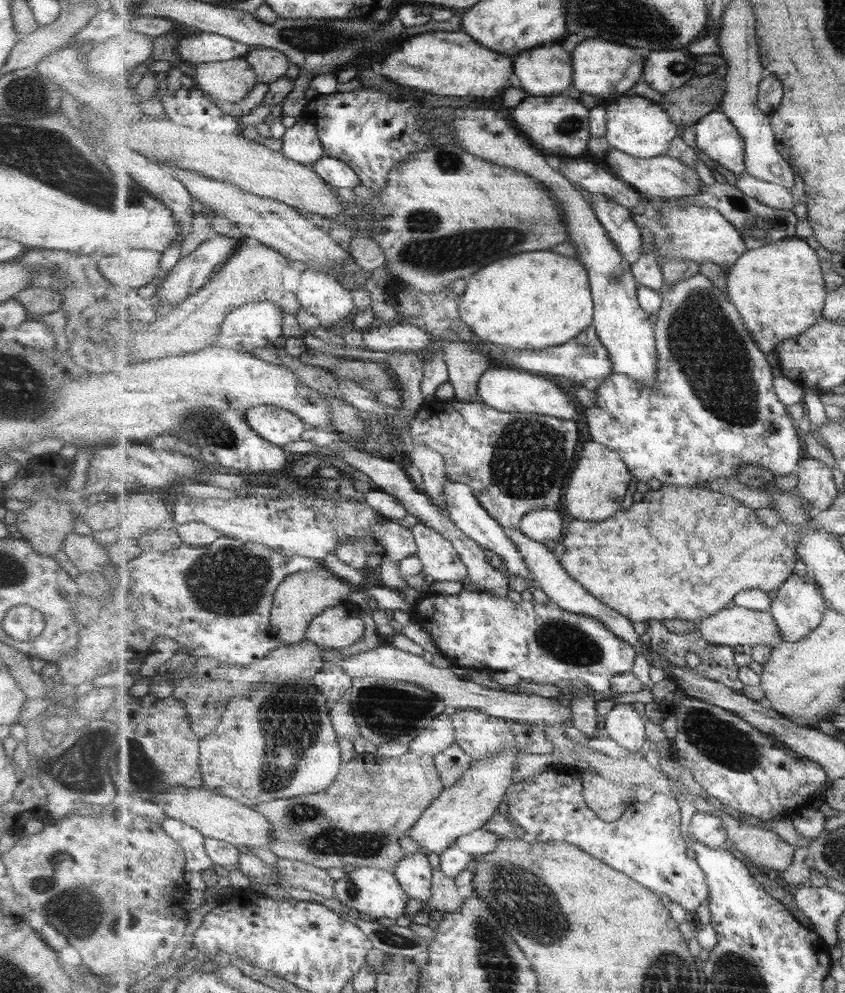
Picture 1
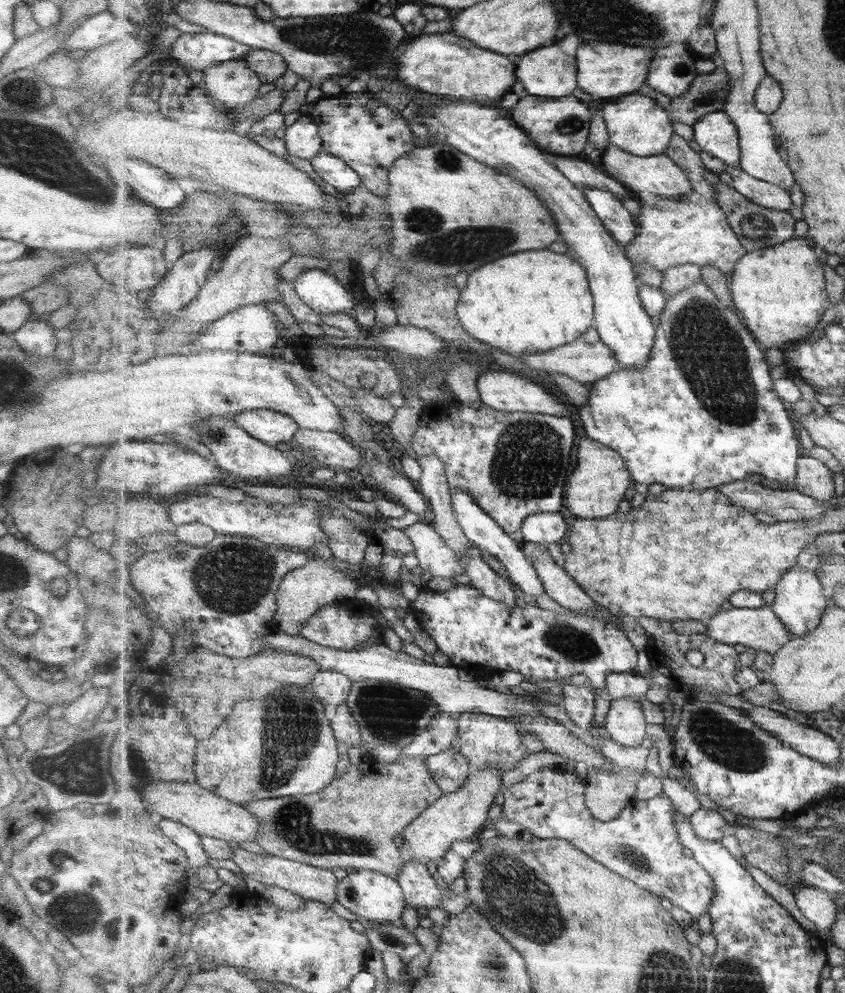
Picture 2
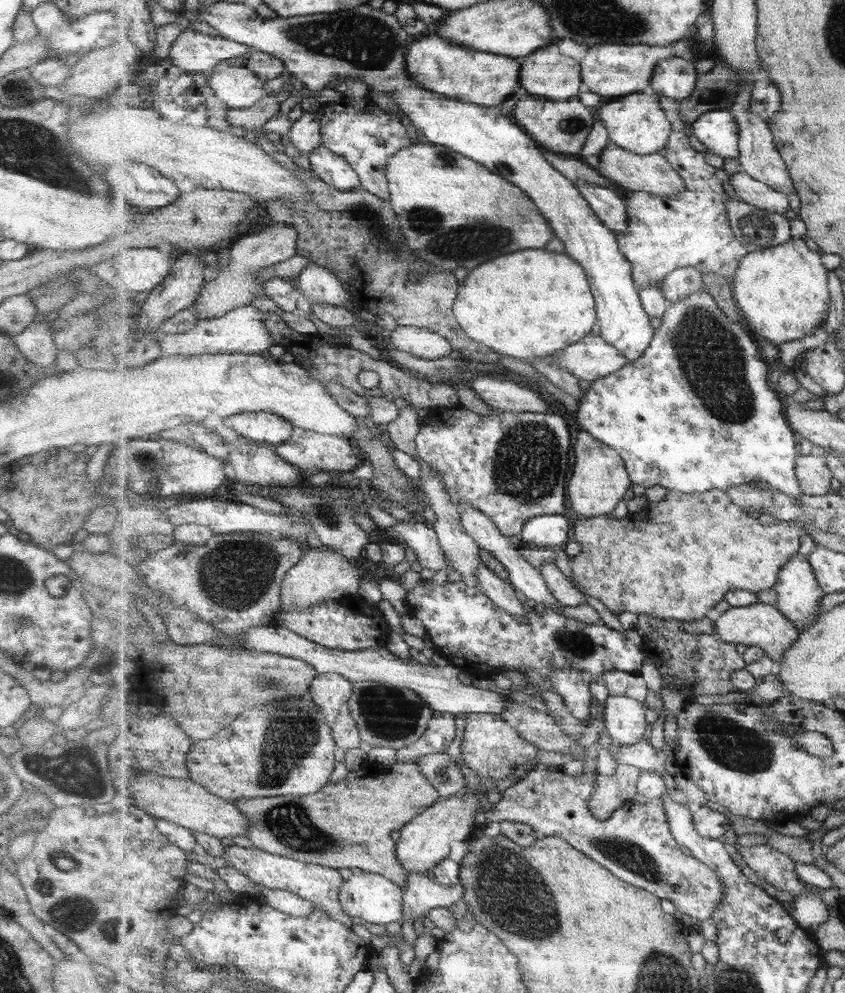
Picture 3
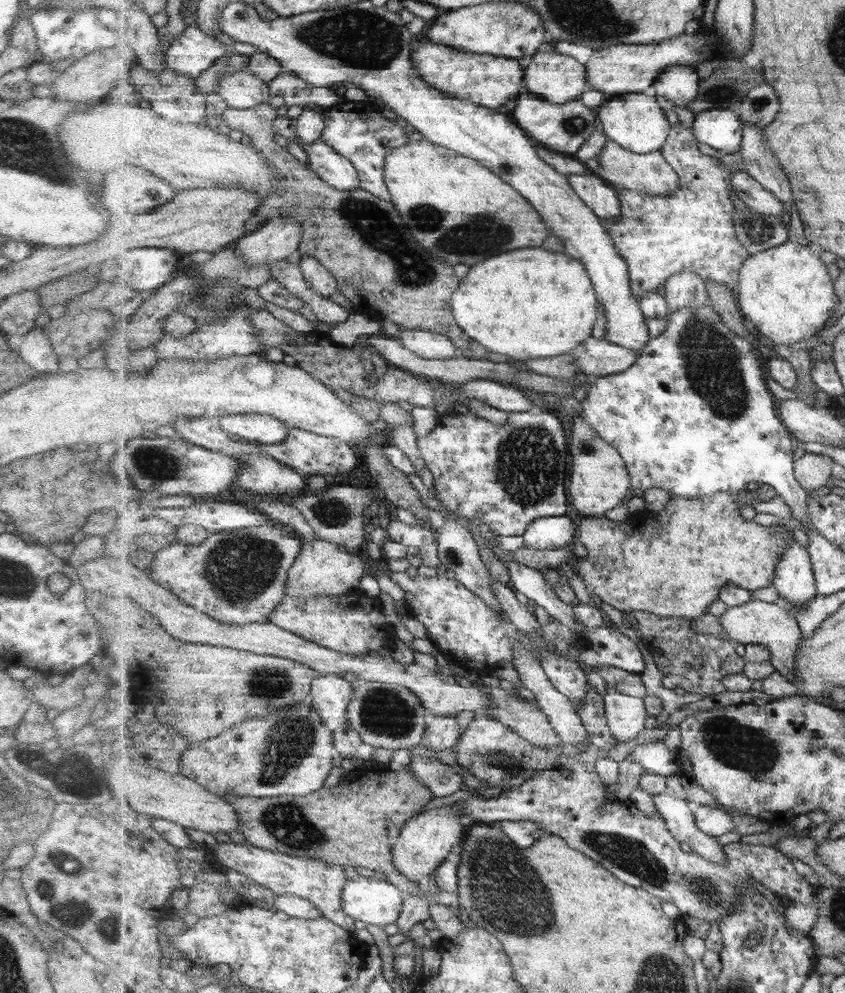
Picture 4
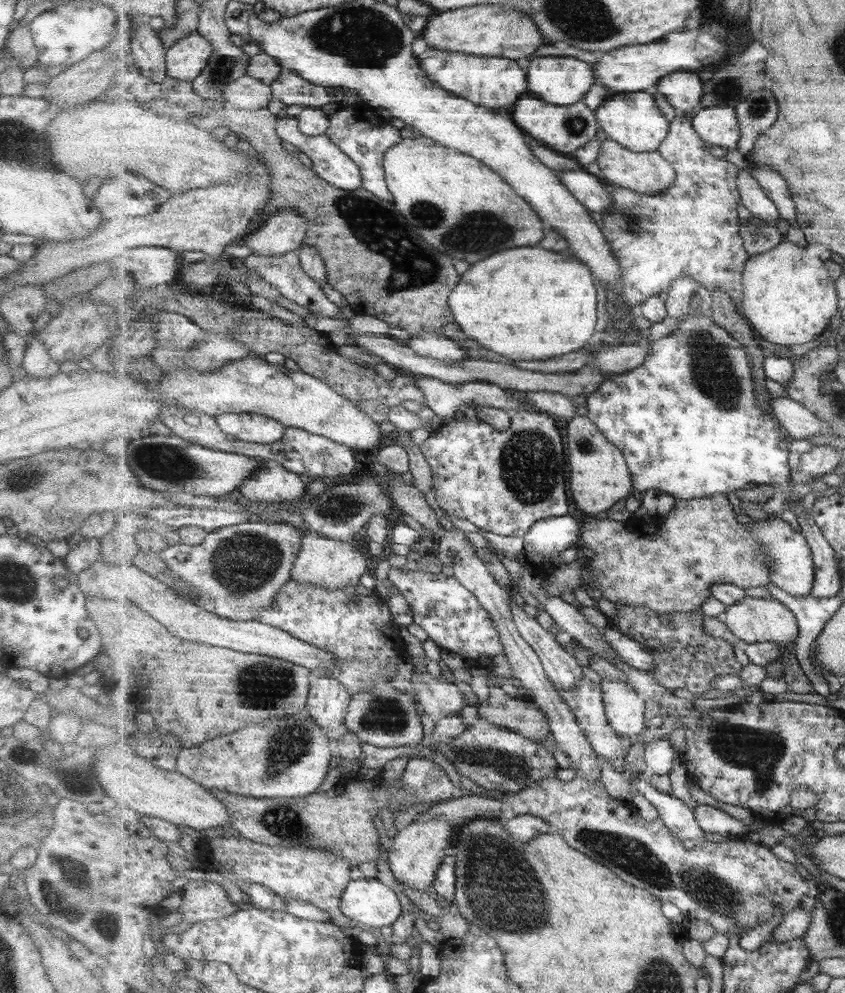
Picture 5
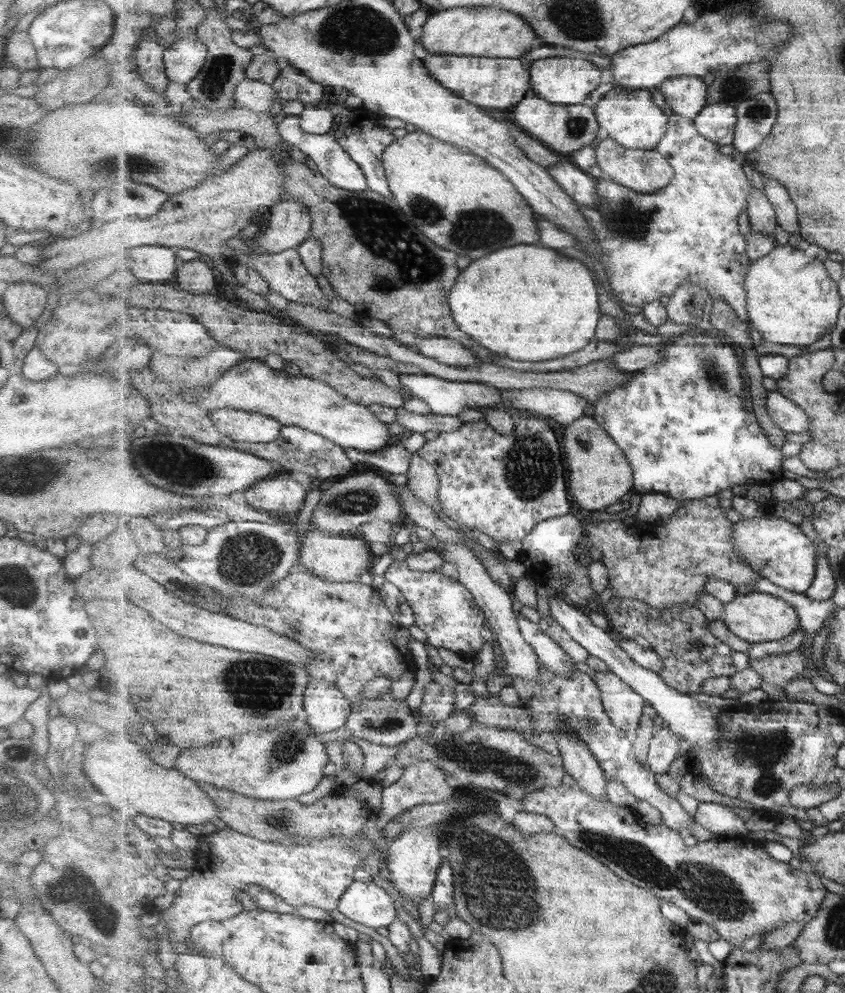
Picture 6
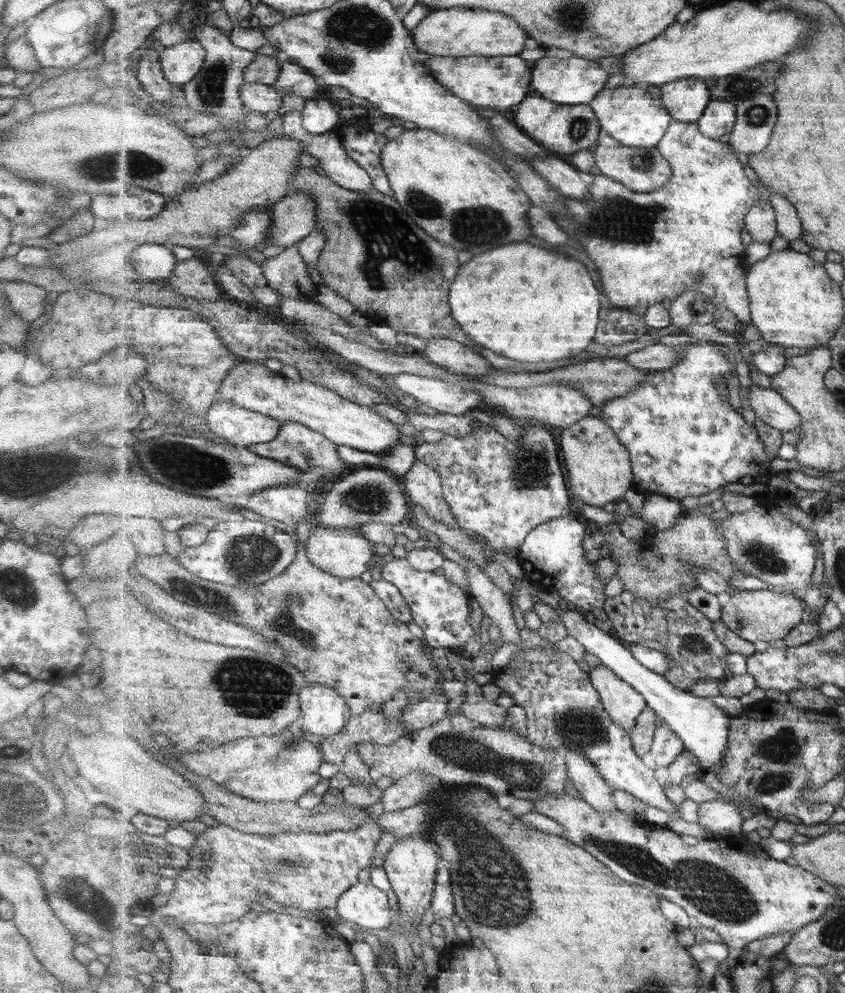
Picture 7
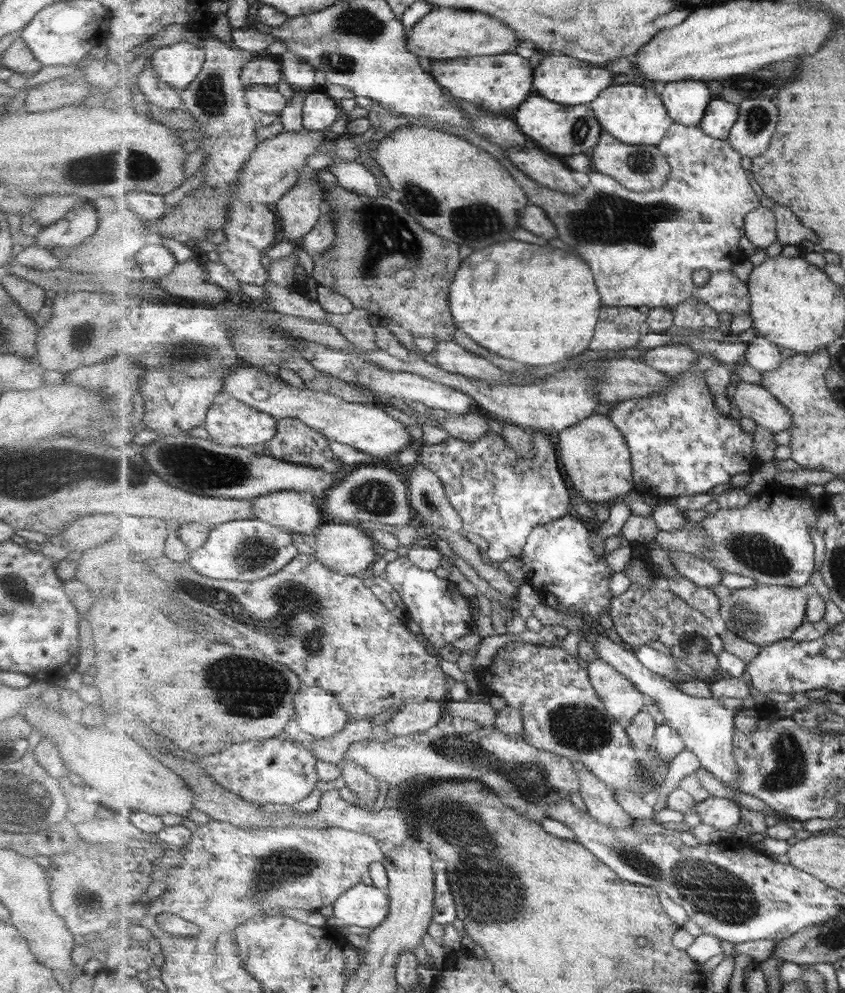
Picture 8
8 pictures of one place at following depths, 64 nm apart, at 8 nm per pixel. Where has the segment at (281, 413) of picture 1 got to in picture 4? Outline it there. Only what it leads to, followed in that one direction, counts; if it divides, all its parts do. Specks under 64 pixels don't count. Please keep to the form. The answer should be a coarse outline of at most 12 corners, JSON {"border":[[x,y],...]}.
{"border":[[267,414],[227,415],[219,426],[242,440],[279,444],[286,422]]}

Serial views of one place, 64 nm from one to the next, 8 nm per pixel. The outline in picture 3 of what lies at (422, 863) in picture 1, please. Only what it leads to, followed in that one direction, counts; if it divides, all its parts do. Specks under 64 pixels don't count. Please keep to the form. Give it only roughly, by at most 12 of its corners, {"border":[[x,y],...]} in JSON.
{"border":[[407,871],[404,921],[462,899],[425,873]]}

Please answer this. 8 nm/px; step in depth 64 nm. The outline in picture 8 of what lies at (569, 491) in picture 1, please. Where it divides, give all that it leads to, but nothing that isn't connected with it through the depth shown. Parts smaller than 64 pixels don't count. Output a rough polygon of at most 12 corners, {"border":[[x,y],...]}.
{"border":[[609,415],[559,434],[587,503],[636,490],[630,446]]}

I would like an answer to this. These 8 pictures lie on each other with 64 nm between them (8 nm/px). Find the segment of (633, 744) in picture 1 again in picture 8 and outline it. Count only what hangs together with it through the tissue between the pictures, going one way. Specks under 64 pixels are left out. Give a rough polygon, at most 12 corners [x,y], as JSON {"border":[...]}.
{"border":[[603,659],[586,668],[607,710],[624,726],[647,696]]}

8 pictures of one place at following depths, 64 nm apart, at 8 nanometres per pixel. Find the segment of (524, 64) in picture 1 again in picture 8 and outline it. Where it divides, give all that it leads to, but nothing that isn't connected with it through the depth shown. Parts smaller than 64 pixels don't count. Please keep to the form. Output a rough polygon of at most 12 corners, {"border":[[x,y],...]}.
{"border":[[545,54],[534,90],[565,106],[589,105],[613,86],[605,67]]}

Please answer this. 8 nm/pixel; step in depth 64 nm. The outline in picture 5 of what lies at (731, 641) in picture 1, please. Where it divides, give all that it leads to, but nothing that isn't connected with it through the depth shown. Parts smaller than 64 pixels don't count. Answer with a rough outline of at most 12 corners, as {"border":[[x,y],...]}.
{"border":[[745,597],[720,619],[745,644],[782,648],[797,694],[817,694],[793,651],[798,618],[773,597]]}

